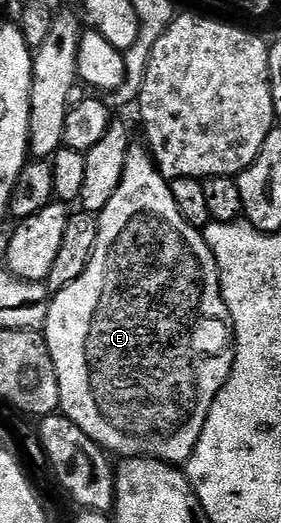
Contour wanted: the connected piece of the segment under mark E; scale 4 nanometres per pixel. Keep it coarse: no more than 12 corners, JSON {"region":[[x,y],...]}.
{"region":[[134,143],[43,335],[60,411],[181,466],[231,374],[221,271]]}

